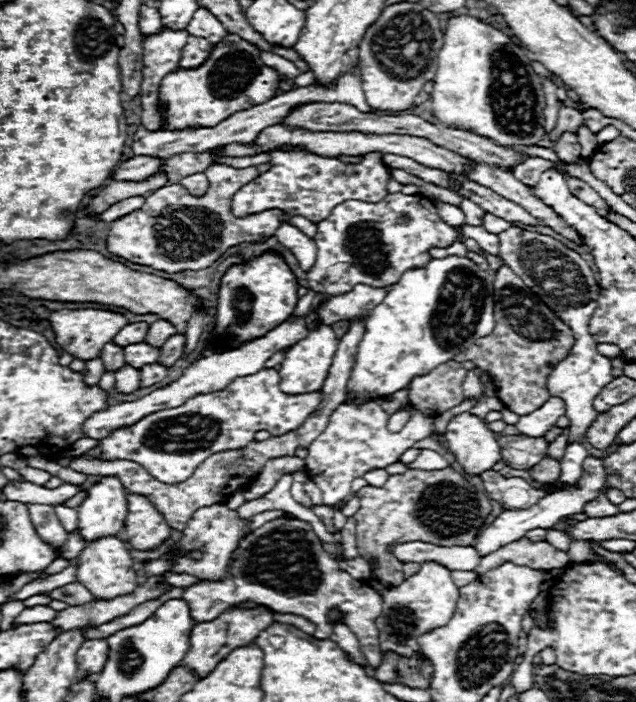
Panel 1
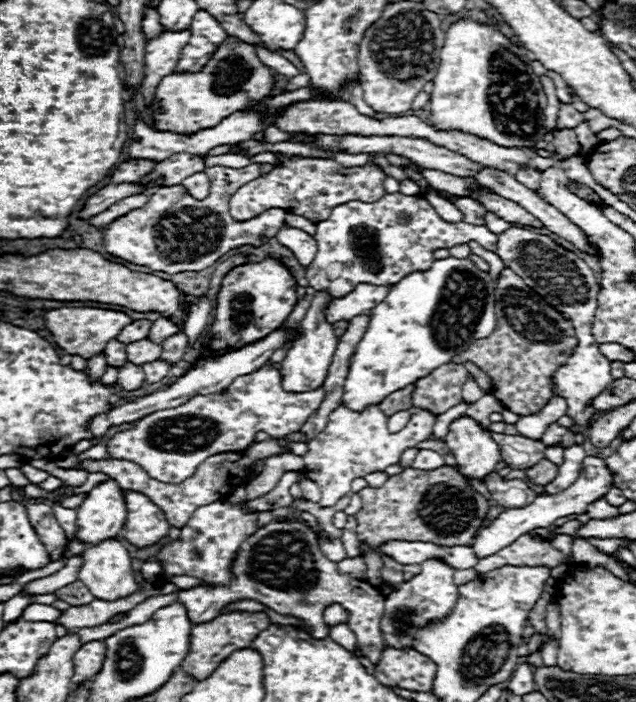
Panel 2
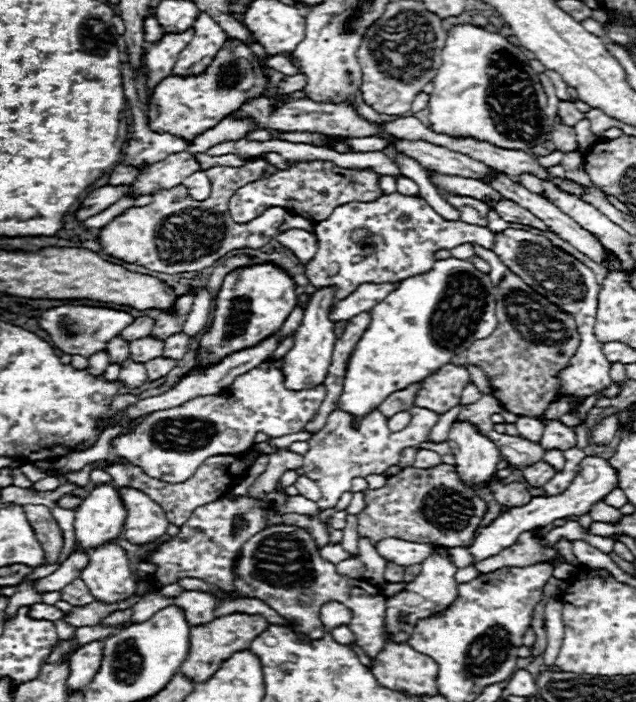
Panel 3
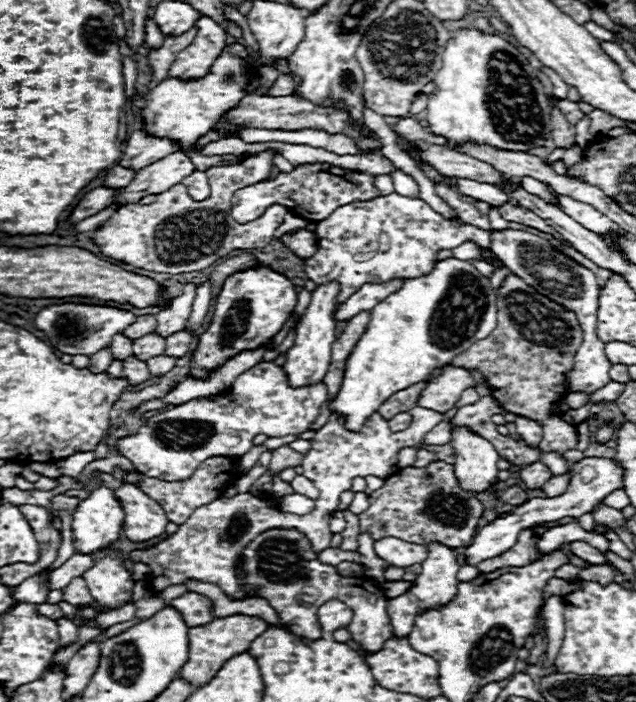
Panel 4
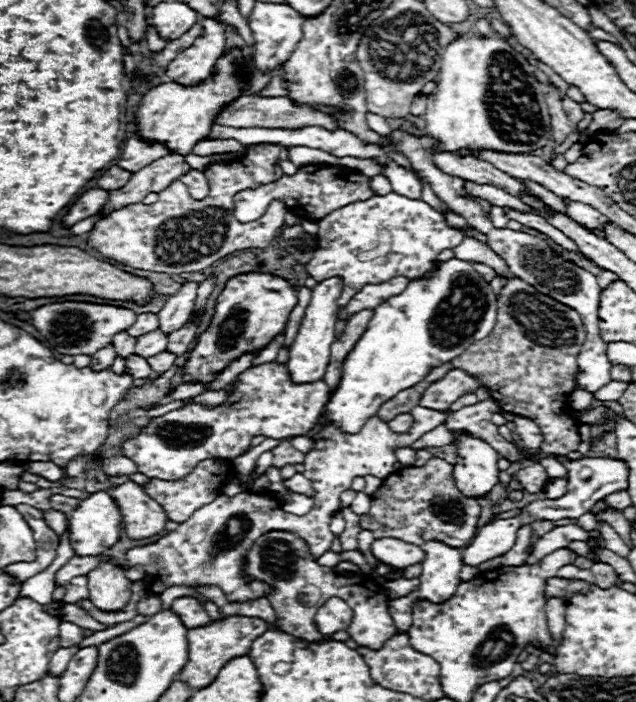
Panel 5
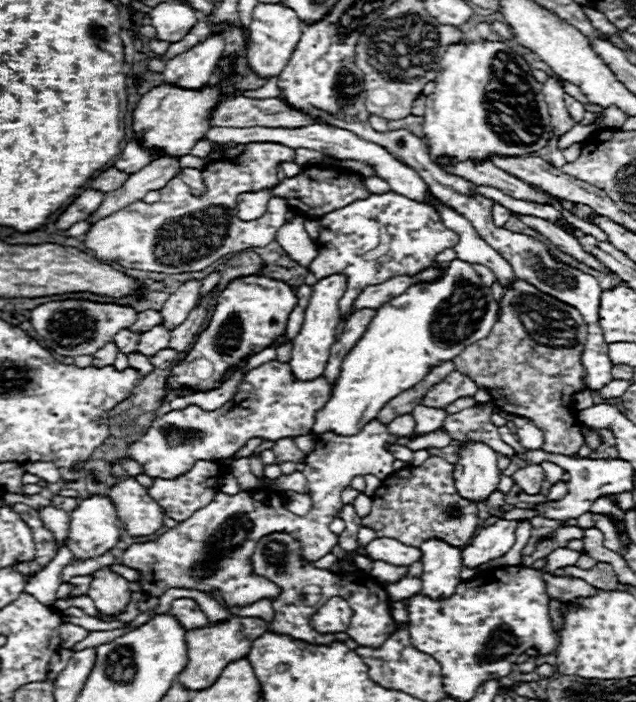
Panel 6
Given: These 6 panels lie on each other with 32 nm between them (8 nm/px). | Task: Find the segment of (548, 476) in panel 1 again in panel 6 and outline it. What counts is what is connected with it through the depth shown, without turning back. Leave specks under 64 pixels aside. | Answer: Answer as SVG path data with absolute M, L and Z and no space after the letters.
M530 464L526 468L520 468L512 474L512 480L520 486L522 492L526 494L538 494L540 492L540 484L544 480L544 470L540 464Z

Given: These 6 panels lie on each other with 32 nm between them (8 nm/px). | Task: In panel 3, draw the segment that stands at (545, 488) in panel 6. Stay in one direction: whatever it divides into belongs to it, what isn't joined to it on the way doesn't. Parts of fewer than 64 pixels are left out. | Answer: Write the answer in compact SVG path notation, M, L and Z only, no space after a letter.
M548 450L542 460L544 460L544 462L550 462L556 472L560 472L560 470L564 468L564 456L562 456L562 452L556 452L556 450L550 452L550 450Z

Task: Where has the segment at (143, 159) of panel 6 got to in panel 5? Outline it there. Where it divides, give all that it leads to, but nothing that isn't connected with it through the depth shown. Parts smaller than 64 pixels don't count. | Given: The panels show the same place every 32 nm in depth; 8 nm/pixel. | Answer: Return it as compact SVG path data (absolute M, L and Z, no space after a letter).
M136 134L126 142L126 148L120 154L120 160L116 162L120 168L130 170L130 172L138 172L140 168L148 166L150 162L162 158L170 154L166 146L160 144L146 144L142 138L138 138Z

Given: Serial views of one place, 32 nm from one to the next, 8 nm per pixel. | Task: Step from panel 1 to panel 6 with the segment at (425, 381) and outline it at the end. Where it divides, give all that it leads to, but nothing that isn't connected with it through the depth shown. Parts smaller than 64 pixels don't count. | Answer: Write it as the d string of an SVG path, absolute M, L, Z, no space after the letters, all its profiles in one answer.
M454 370L454 372L450 372L450 374L444 378L442 384L436 384L436 386L432 386L432 388L426 392L422 404L444 408L444 406L452 404L452 402L458 400L458 398L474 396L476 390L478 390L478 386L476 386L474 382L470 382L470 378L466 378L464 374L460 374L460 372Z

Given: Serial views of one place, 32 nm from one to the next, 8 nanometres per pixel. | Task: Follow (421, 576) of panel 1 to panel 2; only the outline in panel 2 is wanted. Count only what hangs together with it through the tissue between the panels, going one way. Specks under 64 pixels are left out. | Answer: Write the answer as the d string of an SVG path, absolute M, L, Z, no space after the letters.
M430 558L420 564L422 570L416 574L412 580L402 582L398 590L386 596L384 600L384 616L380 622L382 634L384 634L384 646L402 646L402 648L412 648L412 640L418 626L430 622L430 620L442 620L446 614L454 608L458 600L458 586L454 584L454 568L448 566L444 560Z

